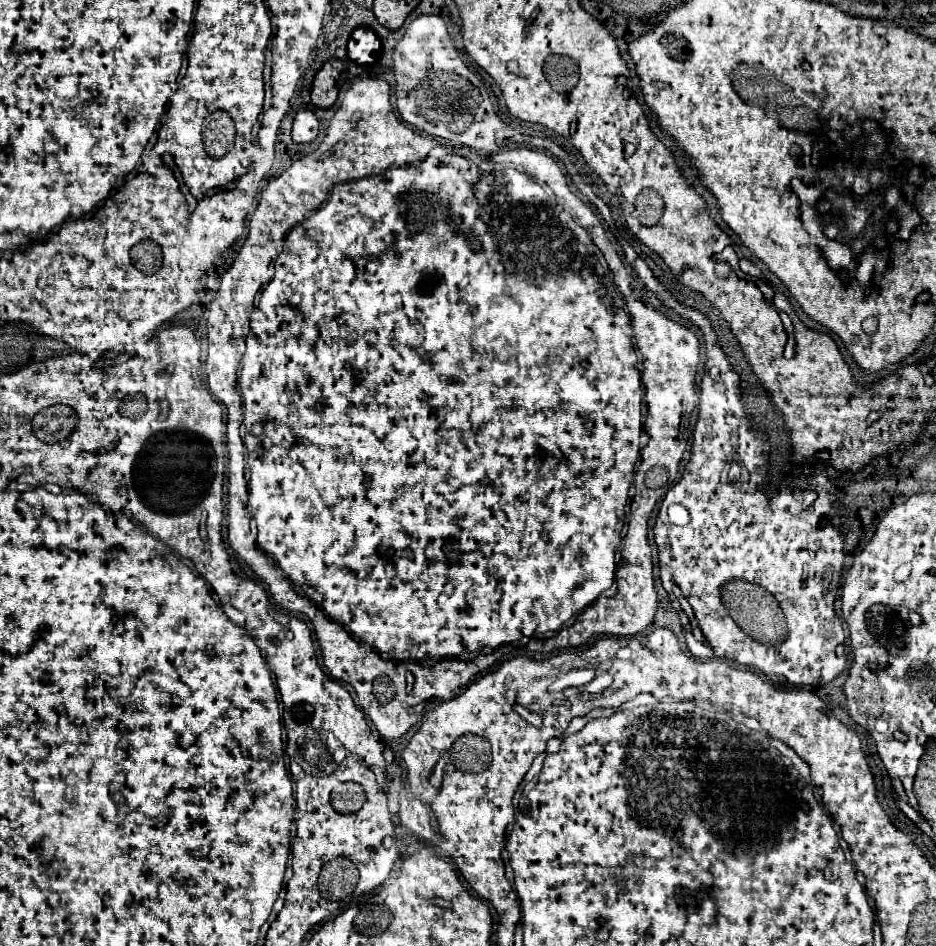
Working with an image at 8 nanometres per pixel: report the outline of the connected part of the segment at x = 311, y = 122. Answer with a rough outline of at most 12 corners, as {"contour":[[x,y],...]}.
{"contour":[[308,108],[294,118],[292,140],[312,142],[318,118]]}

